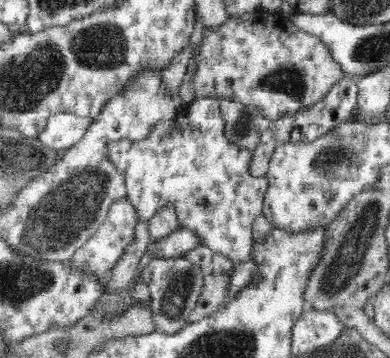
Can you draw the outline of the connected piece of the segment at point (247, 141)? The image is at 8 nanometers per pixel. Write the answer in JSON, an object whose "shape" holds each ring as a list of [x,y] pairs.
{"shape":[[[234,99],[221,102],[220,113],[225,121],[225,138],[237,147],[246,148],[251,152],[272,122],[265,115],[243,106]]]}

